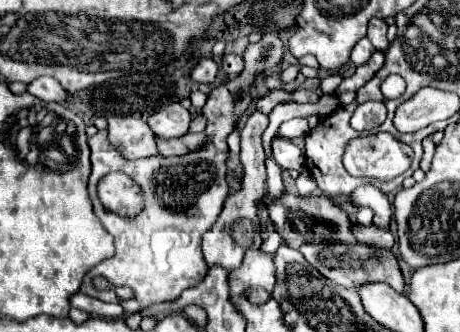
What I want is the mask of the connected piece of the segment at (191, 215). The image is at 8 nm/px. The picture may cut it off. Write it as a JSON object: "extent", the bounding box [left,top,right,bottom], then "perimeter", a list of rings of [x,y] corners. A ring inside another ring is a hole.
{"extent":[81,32,285,314],"perimeter":[[[267,32],[267,34],[265,34],[265,36],[263,36],[263,38],[261,38],[261,40],[257,42],[257,44],[247,44],[247,48],[245,48],[245,52],[243,52],[243,60],[245,60],[245,68],[243,68],[243,72],[241,72],[241,74],[237,74],[237,76],[233,76],[233,78],[229,78],[229,80],[227,80],[225,84],[221,84],[221,86],[215,86],[215,88],[211,90],[211,94],[209,94],[209,98],[207,98],[207,104],[203,106],[203,116],[207,118],[207,128],[205,128],[205,134],[207,134],[207,142],[205,142],[205,144],[203,144],[203,146],[201,146],[199,150],[195,150],[195,152],[191,152],[191,154],[181,154],[181,156],[169,156],[169,158],[167,158],[167,156],[161,156],[161,154],[155,154],[155,156],[151,156],[151,158],[139,158],[139,160],[127,160],[127,158],[123,158],[123,154],[119,154],[119,150],[115,150],[115,146],[111,146],[111,142],[107,140],[107,130],[99,130],[99,132],[97,132],[95,136],[91,136],[91,138],[89,138],[89,146],[91,146],[91,164],[93,164],[93,172],[91,172],[91,176],[89,176],[89,196],[91,196],[91,200],[93,200],[93,206],[95,206],[95,214],[99,216],[99,220],[103,222],[103,226],[105,226],[105,228],[109,230],[109,234],[111,234],[111,236],[115,238],[115,248],[117,248],[117,250],[115,250],[115,256],[113,256],[113,258],[109,258],[109,260],[103,260],[101,264],[97,264],[95,268],[91,268],[91,270],[89,270],[87,274],[85,274],[85,278],[83,278],[83,284],[81,284],[81,292],[83,292],[83,294],[87,294],[87,296],[93,296],[93,298],[99,298],[99,300],[103,300],[103,302],[119,302],[119,304],[123,306],[123,310],[125,310],[127,314],[135,314],[135,312],[143,312],[143,310],[147,310],[149,306],[155,306],[155,304],[161,304],[161,302],[171,302],[171,300],[179,298],[179,294],[181,294],[183,290],[187,290],[187,288],[191,288],[191,286],[197,286],[197,284],[199,284],[199,282],[201,282],[201,280],[205,278],[205,274],[207,274],[209,266],[207,266],[207,262],[205,262],[205,258],[203,258],[203,252],[201,252],[201,236],[203,236],[203,234],[207,232],[207,230],[211,230],[211,226],[215,224],[215,220],[217,220],[219,212],[223,210],[223,202],[225,202],[225,198],[227,198],[227,194],[229,194],[229,186],[227,186],[227,158],[229,158],[229,146],[227,146],[227,136],[229,136],[229,134],[231,134],[231,132],[233,132],[233,130],[235,130],[235,128],[239,126],[239,122],[241,122],[243,114],[247,112],[247,108],[249,108],[249,104],[251,104],[251,100],[253,100],[253,96],[251,96],[251,88],[253,88],[253,82],[255,82],[255,78],[257,78],[259,74],[263,74],[263,72],[265,72],[265,70],[267,70],[269,66],[271,66],[271,68],[279,66],[279,64],[281,64],[281,60],[283,60],[283,52],[285,52],[285,44],[283,44],[283,40],[279,38],[279,34],[277,34],[277,32]],[[109,172],[123,172],[123,174],[127,174],[129,178],[135,178],[135,182],[139,182],[139,186],[141,186],[141,190],[143,190],[143,196],[147,198],[147,214],[137,214],[137,216],[131,216],[131,218],[129,218],[129,216],[119,216],[119,214],[113,214],[113,212],[109,212],[109,210],[107,210],[107,208],[105,208],[105,206],[103,206],[103,204],[99,202],[99,196],[97,196],[97,182],[99,182],[99,180],[101,180],[101,178],[103,178],[105,174],[109,174]],[[93,274],[97,274],[97,276],[103,276],[103,278],[107,278],[107,280],[109,280],[109,282],[111,282],[111,284],[115,286],[115,288],[117,288],[117,286],[129,286],[129,288],[133,288],[133,292],[135,292],[135,298],[131,298],[131,300],[127,300],[127,302],[121,302],[121,300],[117,298],[117,294],[115,294],[113,290],[97,290],[97,288],[93,286],[93,278],[91,278]]]}

